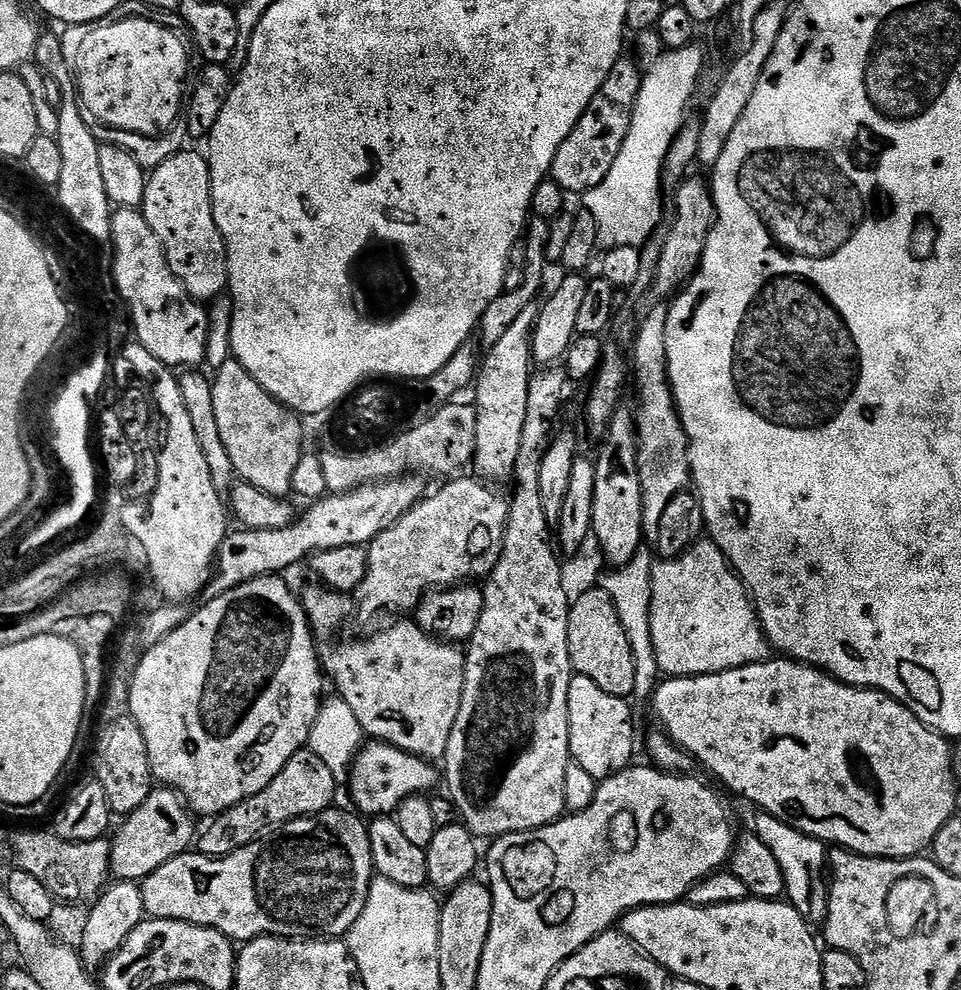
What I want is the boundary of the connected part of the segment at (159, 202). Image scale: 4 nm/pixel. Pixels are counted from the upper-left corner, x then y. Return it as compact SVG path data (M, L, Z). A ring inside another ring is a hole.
M178 151L151 169L144 186L142 211L150 230L162 242L170 270L184 283L193 300L211 302L225 295L228 255L224 252L224 236L214 222L208 157L188 151Z

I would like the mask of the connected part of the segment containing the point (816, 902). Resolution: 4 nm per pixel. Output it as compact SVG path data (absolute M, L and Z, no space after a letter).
M757 811L754 831L756 837L762 842L762 846L770 849L774 854L778 866L782 869L784 879L784 896L787 903L802 914L802 918L810 926L823 925L828 916L828 903L830 902L830 852L824 841L802 834L794 830L794 826L786 826L778 818L774 818L768 812Z

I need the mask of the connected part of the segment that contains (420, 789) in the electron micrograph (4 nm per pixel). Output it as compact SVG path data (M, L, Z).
M368 742L361 747L346 777L352 800L356 803L355 811L368 818L392 816L406 798L431 793L431 788L436 783L439 785L441 780L441 769L433 761L379 742Z

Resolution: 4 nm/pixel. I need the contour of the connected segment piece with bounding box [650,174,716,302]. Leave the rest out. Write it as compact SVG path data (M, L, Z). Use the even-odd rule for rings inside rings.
M689 175L674 189L676 217L673 218L668 232L663 233L662 258L658 258L656 281L652 283L650 289L651 299L656 299L656 302L664 302L664 299L667 301L673 294L679 293L684 285L695 276L704 257L706 242L710 238L712 227L716 225L716 203L712 197L709 181L705 177L703 180L702 177L696 175Z

